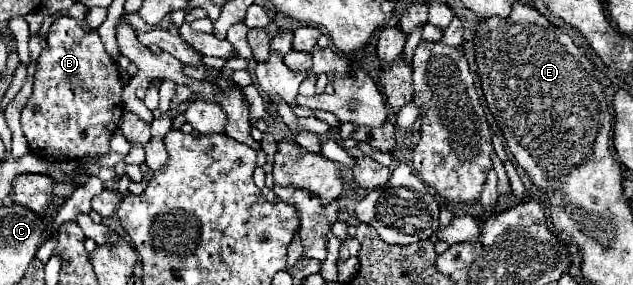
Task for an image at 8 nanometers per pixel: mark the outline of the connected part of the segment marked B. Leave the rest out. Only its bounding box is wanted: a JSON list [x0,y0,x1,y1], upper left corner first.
[21,16,123,162]

